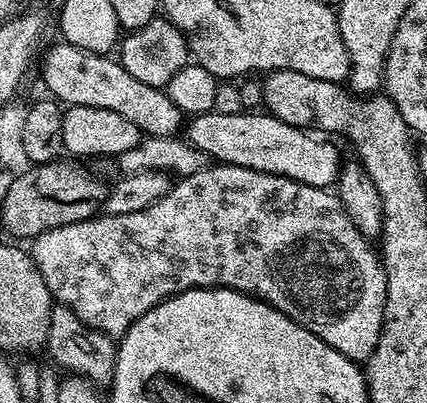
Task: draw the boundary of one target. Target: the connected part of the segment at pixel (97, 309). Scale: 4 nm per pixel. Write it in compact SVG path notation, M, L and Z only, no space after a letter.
M215 164L206 170L201 170L187 177L180 177L172 185L170 194L166 194L164 198L159 198L157 204L153 204L141 212L129 212L125 216L107 214L77 224L53 228L34 239L31 246L33 248L30 247L29 253L35 259L36 265L39 266L41 276L44 277L45 284L48 285L54 301L71 309L87 326L92 326L94 330L108 334L110 338L116 340L122 338L123 334L138 318L145 316L145 312L149 312L167 298L186 290L209 288L210 286L224 286L242 294L249 294L261 302L268 302L273 308L277 308L285 316L289 316L289 320L293 320L301 328L313 332L318 338L325 340L325 344L329 344L329 348L337 348L337 352L341 352L341 356L345 356L356 364L366 363L371 353L377 348L377 340L383 331L387 277L376 247L374 250L371 247L374 245L367 237L361 232L357 232L353 220L349 220L345 208L330 189L301 184L297 180L289 180L285 176L266 174L240 166Z

